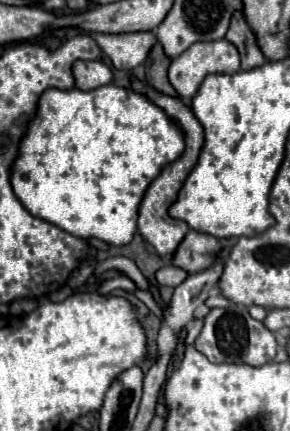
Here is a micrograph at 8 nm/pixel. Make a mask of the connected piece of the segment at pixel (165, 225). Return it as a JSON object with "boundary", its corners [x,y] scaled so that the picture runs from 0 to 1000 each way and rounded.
{"boundary":[[[448,176],[448,195],[455,195],[455,209],[476,213],[476,218],[497,218],[517,237],[531,237],[545,251],[559,251],[586,278],[600,278],[614,292],[628,292],[628,306],[634,306],[634,325],[641,325],[641,343],[628,353],[628,362],[607,371],[607,376],[586,376],[538,413],[531,422],[510,432],[497,459],[490,459],[490,473],[483,473],[483,497],[476,497],[476,538],[490,543],[490,552],[524,566],[538,575],[538,585],[559,594],[559,599],[586,599],[607,580],[607,571],[621,566],[621,557],[634,552],[634,543],[655,534],[641,515],[628,510],[593,510],[579,501],[579,478],[607,464],[607,450],[621,441],[621,432],[634,427],[641,408],[662,399],[676,371],[683,371],[683,357],[690,357],[690,343],[703,334],[703,311],[697,311],[697,292],[690,283],[669,274],[662,255],[641,251],[641,241],[607,227],[607,223],[572,223],[572,218],[552,218],[538,213],[531,204],[517,204],[510,195],[483,190],[469,176]]]}

